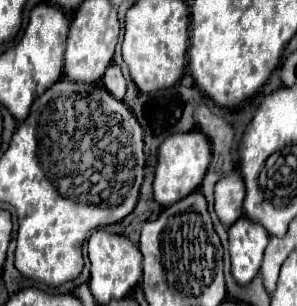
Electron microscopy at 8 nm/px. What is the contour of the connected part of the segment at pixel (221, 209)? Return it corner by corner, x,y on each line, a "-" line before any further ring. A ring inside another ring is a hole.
233,171
225,175
215,187
215,213
225,227
231,227
239,217
243,217
245,187
239,173

